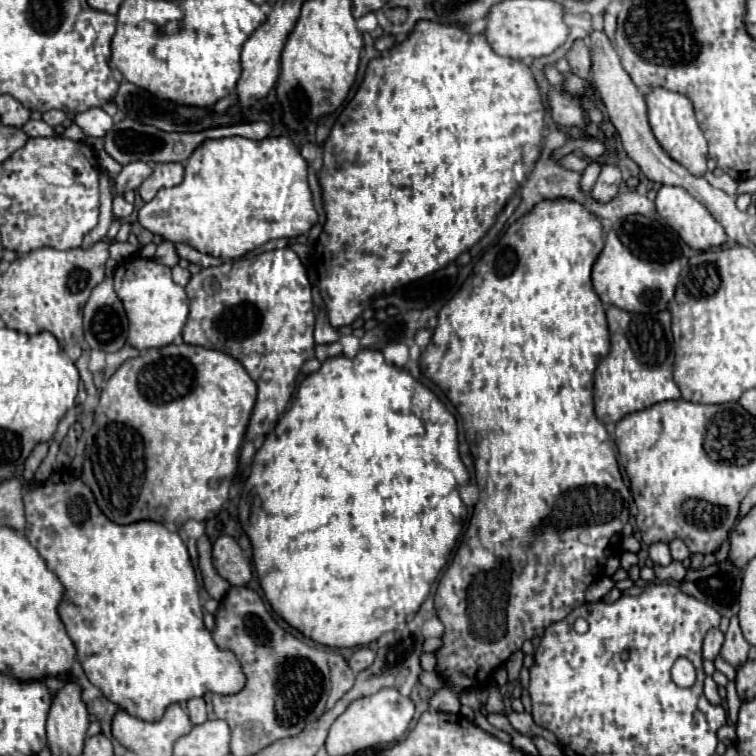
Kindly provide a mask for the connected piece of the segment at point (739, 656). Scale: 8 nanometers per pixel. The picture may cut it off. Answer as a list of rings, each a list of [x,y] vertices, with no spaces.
[[[732,617],[730,619],[730,627],[728,627],[728,633],[726,633],[726,641],[722,645],[722,651],[720,651],[720,657],[724,661],[728,661],[732,667],[740,667],[746,663],[746,655],[748,655],[748,649],[750,645],[746,643],[746,639],[742,637],[742,631],[738,627],[738,617]]]

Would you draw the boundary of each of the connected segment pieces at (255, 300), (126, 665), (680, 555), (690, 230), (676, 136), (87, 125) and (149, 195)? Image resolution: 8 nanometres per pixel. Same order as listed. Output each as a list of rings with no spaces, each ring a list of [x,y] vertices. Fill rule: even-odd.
[[[286,247],[286,249],[274,249],[274,251],[268,251],[268,253],[262,253],[262,255],[254,255],[254,257],[250,257],[250,259],[238,259],[238,261],[224,261],[222,265],[218,265],[218,267],[208,267],[208,269],[200,269],[200,273],[196,273],[196,275],[192,275],[192,279],[188,281],[188,285],[186,285],[186,295],[188,295],[188,299],[190,299],[190,315],[188,315],[188,321],[186,321],[186,327],[184,327],[184,333],[182,333],[182,337],[184,337],[184,343],[190,343],[190,345],[202,345],[202,347],[208,347],[208,349],[216,349],[216,351],[222,351],[222,353],[228,353],[230,357],[234,357],[234,359],[238,359],[242,365],[244,365],[244,369],[248,371],[248,375],[256,381],[256,385],[258,385],[258,399],[256,399],[256,405],[254,405],[254,411],[252,411],[252,417],[250,417],[250,425],[248,425],[248,429],[246,429],[246,437],[250,439],[250,441],[254,441],[254,439],[258,439],[258,437],[262,437],[262,435],[266,435],[274,425],[276,425],[276,421],[280,419],[280,415],[286,411],[286,407],[288,407],[288,403],[290,403],[290,397],[292,397],[292,393],[294,393],[294,387],[296,387],[296,377],[298,377],[298,373],[300,373],[300,367],[304,365],[304,361],[308,361],[308,359],[312,359],[314,357],[314,337],[312,337],[312,333],[314,333],[314,303],[312,303],[312,285],[310,285],[310,281],[308,281],[308,275],[306,275],[306,271],[304,271],[304,265],[302,265],[302,261],[300,261],[300,257],[290,249],[290,247]],[[234,267],[242,267],[240,269],[240,275],[238,275],[238,283],[236,283],[236,293],[234,291],[230,291],[228,287],[226,287],[226,283],[224,283],[224,279],[226,279],[226,271],[228,269],[234,269]],[[222,323],[228,323],[230,327],[228,329],[224,329],[224,325]]]
[[[56,471],[52,473],[52,477],[48,477],[42,485],[38,485],[32,491],[24,493],[24,507],[26,507],[26,537],[28,541],[38,549],[38,553],[42,555],[42,559],[46,561],[48,569],[58,575],[58,579],[62,581],[66,593],[64,593],[64,601],[60,605],[60,617],[66,625],[66,631],[70,635],[70,639],[76,645],[78,651],[78,659],[82,663],[82,669],[88,677],[88,681],[92,685],[96,685],[102,695],[106,699],[110,699],[112,703],[116,703],[120,709],[124,709],[126,713],[130,713],[132,717],[138,717],[142,721],[160,721],[164,711],[172,705],[172,703],[180,703],[184,705],[188,699],[192,697],[204,697],[206,693],[218,693],[218,695],[236,695],[244,689],[246,685],[246,675],[242,673],[240,665],[232,665],[222,661],[222,649],[216,647],[212,633],[206,629],[204,625],[204,613],[202,613],[202,605],[200,605],[200,593],[198,593],[198,579],[196,579],[196,571],[190,563],[190,555],[186,545],[182,543],[178,533],[168,531],[162,523],[154,523],[154,521],[140,521],[134,525],[116,525],[112,521],[108,521],[104,517],[104,513],[98,509],[92,491],[86,487],[86,483],[80,477],[72,477],[68,471]]]
[[[674,539],[674,541],[670,543],[670,553],[672,553],[672,559],[674,559],[674,561],[682,561],[682,559],[690,557],[690,551],[686,549],[686,545],[684,545],[680,539]]]
[[[662,185],[658,189],[656,195],[656,211],[658,215],[674,229],[678,231],[678,235],[682,237],[682,241],[686,245],[690,245],[692,249],[712,249],[712,247],[720,247],[726,241],[726,233],[722,229],[722,225],[708,213],[708,209],[698,203],[686,189],[682,187],[670,187],[670,185]]]
[[[656,87],[650,89],[646,93],[646,105],[648,105],[648,121],[650,127],[656,135],[656,139],[660,141],[660,145],[664,147],[664,151],[676,159],[678,163],[682,163],[692,175],[704,175],[706,171],[706,155],[708,155],[708,145],[706,139],[698,127],[696,115],[694,115],[694,105],[686,95]]]
[[[92,107],[88,111],[82,111],[76,115],[74,123],[90,137],[104,137],[110,129],[112,129],[112,117],[108,113],[104,113],[98,107]]]
[[[158,163],[158,165],[154,165],[152,175],[148,179],[144,179],[138,193],[144,201],[150,201],[150,199],[154,199],[158,189],[174,187],[174,185],[182,183],[182,179],[184,179],[184,165],[182,163]]]

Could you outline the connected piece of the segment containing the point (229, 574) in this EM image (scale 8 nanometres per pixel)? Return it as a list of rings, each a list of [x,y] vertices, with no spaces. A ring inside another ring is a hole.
[[[220,535],[214,541],[212,559],[218,575],[224,577],[230,585],[246,585],[250,581],[252,569],[244,559],[240,545],[230,535]]]

